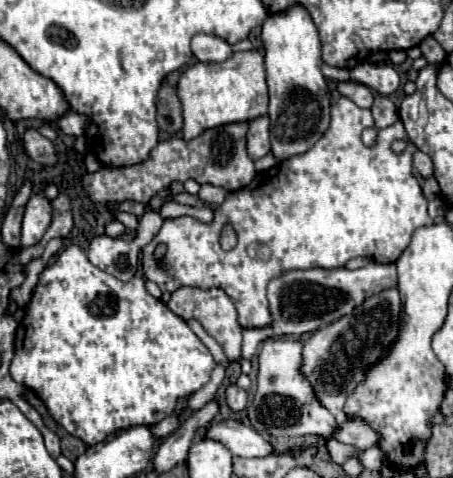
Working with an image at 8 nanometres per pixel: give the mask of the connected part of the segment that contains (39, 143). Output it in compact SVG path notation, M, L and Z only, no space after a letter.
M25 130L23 134L23 150L27 156L39 164L55 164L55 148L51 140L41 136L37 130Z

